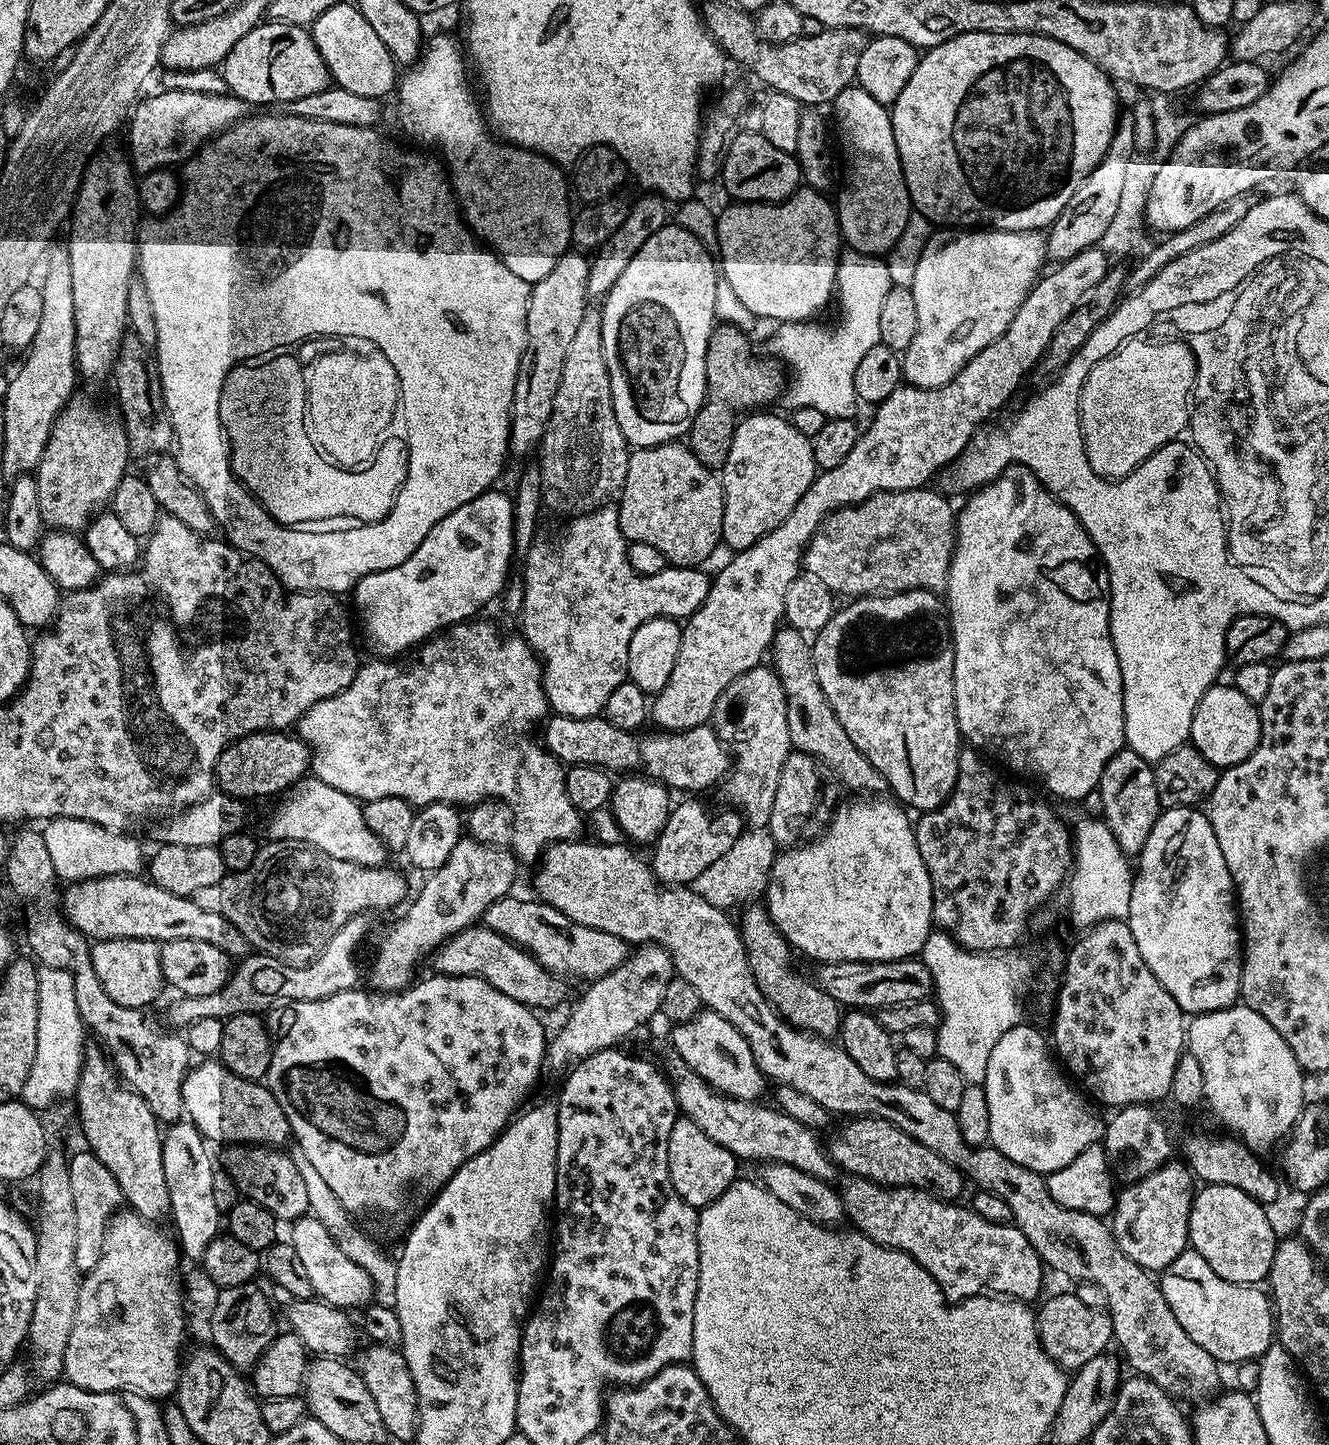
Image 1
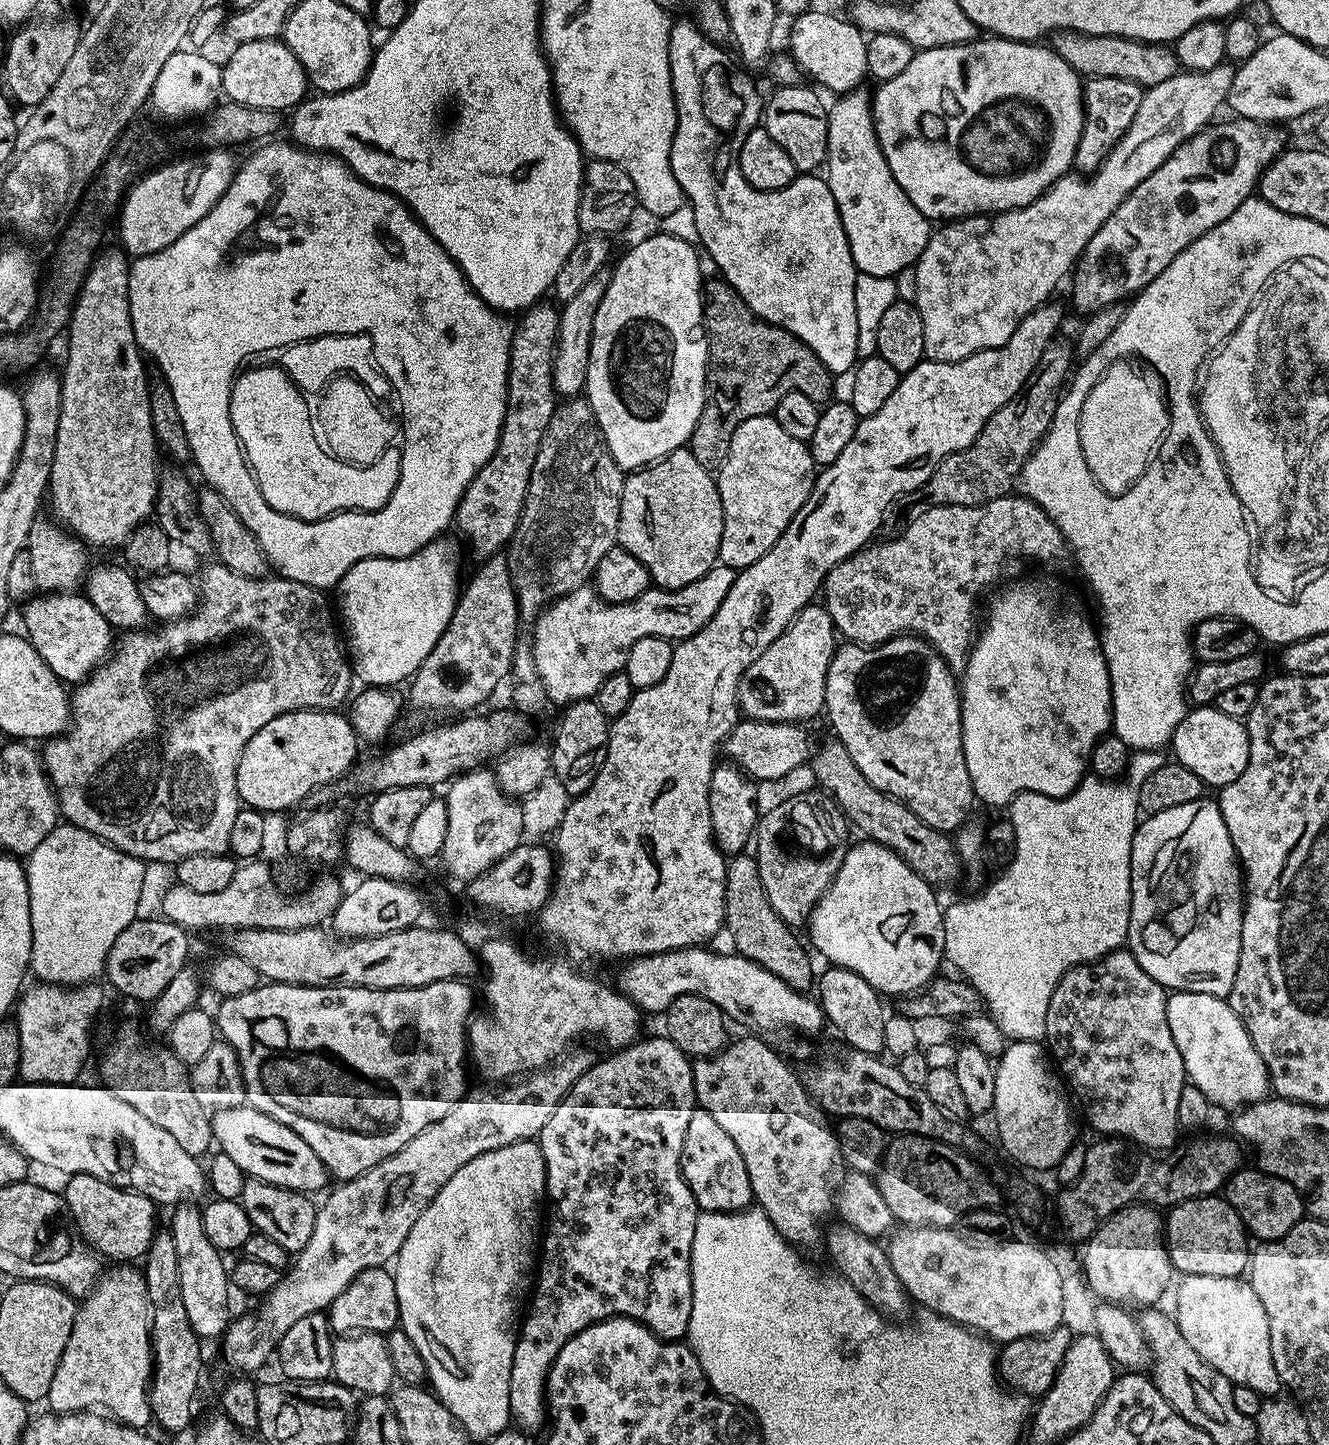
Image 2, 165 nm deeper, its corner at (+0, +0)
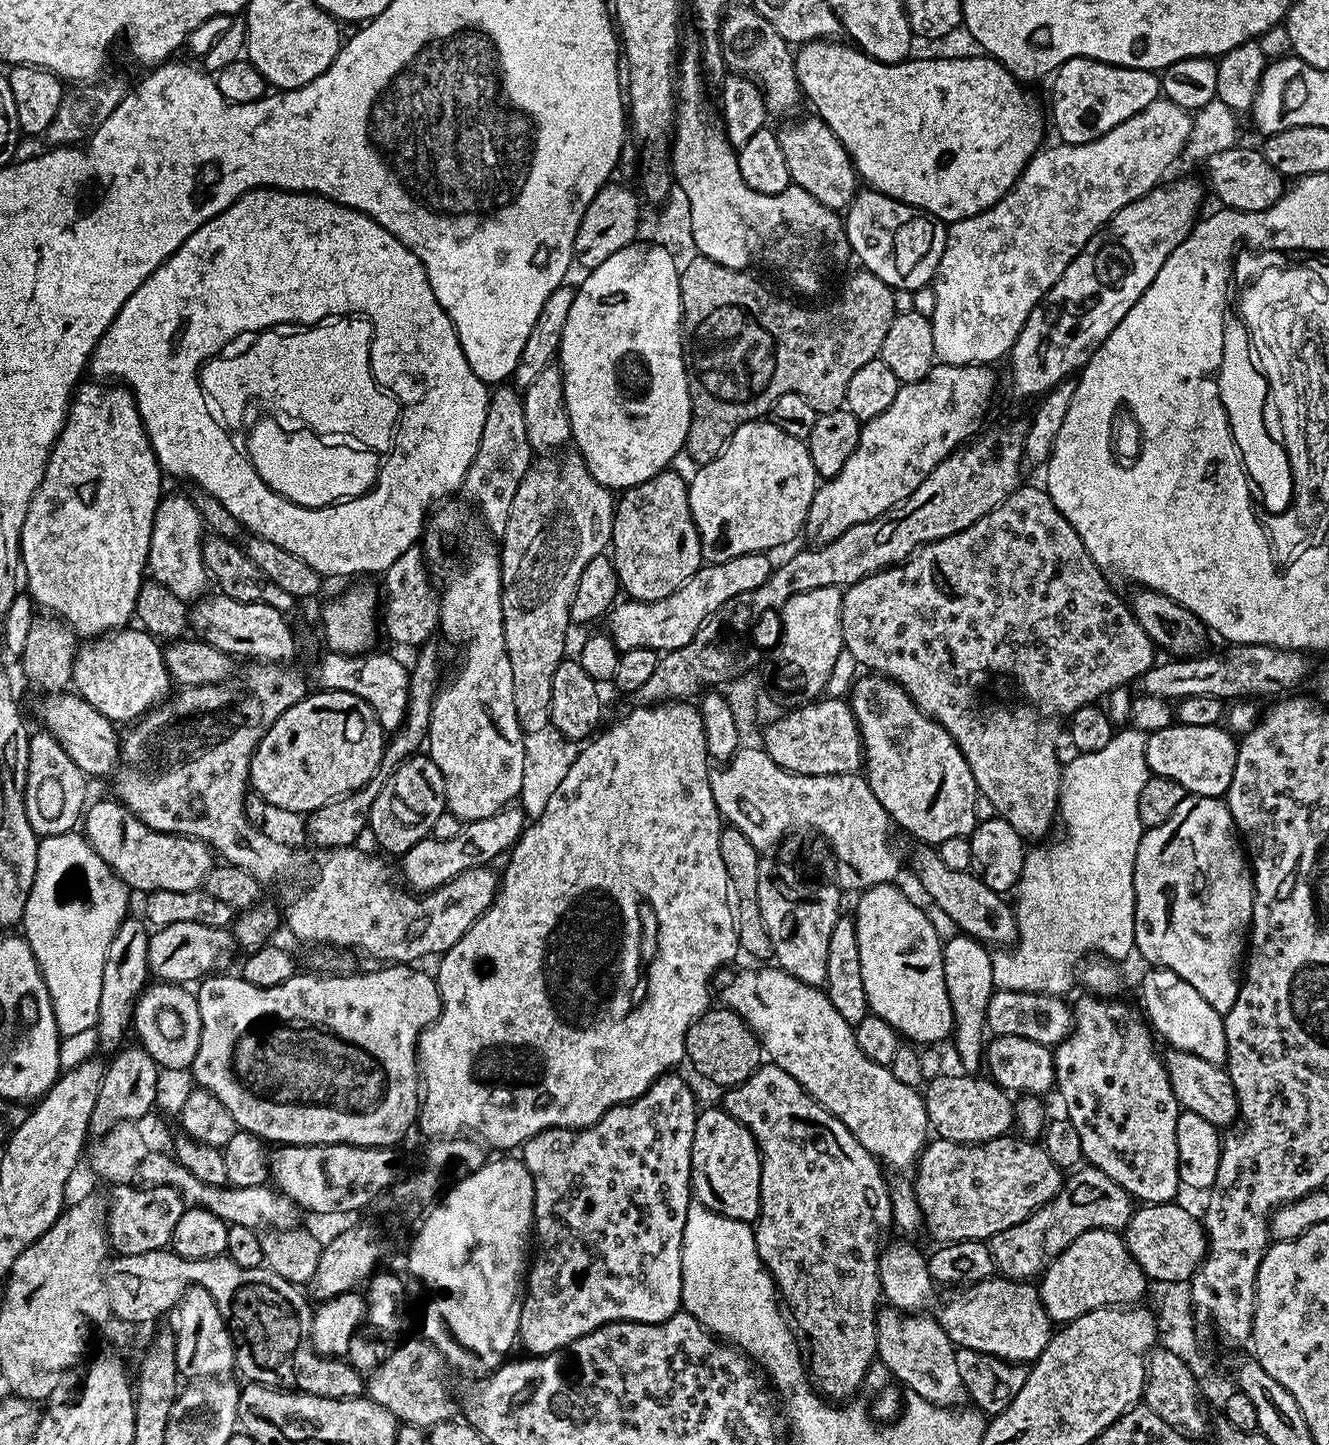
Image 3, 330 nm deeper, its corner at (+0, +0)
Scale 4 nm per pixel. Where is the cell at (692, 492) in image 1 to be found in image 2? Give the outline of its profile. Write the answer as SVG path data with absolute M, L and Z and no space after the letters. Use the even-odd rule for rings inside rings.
M687 447L676 448L653 464L629 471L624 477L616 538L619 547L630 550L630 554L634 554L634 558L646 566L649 581L655 587L690 586L690 582L698 582L702 574L716 567L720 558L723 525L722 498L718 494L716 476L704 468Z

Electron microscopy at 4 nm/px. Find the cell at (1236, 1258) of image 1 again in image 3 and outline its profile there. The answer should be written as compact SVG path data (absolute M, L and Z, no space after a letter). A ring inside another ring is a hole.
M1180 1202L1137 1207L1122 1235L1130 1254L1152 1282L1191 1281L1208 1253L1208 1236L1204 1233L1201 1217L1191 1216Z

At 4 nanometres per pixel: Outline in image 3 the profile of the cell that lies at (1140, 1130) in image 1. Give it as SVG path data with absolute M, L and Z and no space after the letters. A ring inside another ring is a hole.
M1091 1166L1077 1167L1065 1179L1053 1200L1018 1222L1018 1226L1010 1226L1010 1230L1002 1230L992 1237L990 1247L997 1273L1010 1280L1031 1281L1044 1273L1058 1254L1074 1242L1074 1238L1082 1238L1082 1234L1095 1228L1123 1230L1127 1228L1133 1211L1132 1195L1122 1190L1114 1178L1106 1178L1102 1170Z

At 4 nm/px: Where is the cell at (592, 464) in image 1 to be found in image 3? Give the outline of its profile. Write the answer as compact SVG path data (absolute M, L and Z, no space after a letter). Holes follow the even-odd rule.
M568 451L533 459L522 486L514 493L510 522L498 544L502 630L514 673L514 710L525 733L550 724L550 682L566 656L564 639L570 629L570 606L578 578L582 578L586 562L601 555L612 538L613 493L593 478L579 452Z

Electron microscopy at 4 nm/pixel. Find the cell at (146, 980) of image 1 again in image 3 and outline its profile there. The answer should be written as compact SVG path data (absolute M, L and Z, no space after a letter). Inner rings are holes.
M172 922L170 926L155 929L148 937L148 971L157 981L188 986L191 980L207 977L215 969L212 967L233 948L234 937L228 928L211 928L202 922Z

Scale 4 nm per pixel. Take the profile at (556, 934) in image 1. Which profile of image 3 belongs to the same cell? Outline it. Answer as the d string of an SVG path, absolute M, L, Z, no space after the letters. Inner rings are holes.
M768 966L757 967L760 968L757 972L740 972L721 992L719 989L718 996L724 999L721 1000L723 1007L732 1009L740 1015L759 1040L760 1047L763 1048L763 1051L766 1053L767 1059L771 1061L771 1063L778 1065L782 1070L786 1070L786 1074L790 1074L790 1078L794 1078L794 1082L801 1084L831 1116L838 1118L838 1122L842 1122L842 1126L846 1126L846 1130L850 1130L850 1134L854 1134L854 1138L858 1138L858 1142L862 1142L862 1146L866 1151L876 1157L881 1165L887 1166L887 1164L889 1164L892 1168L911 1169L916 1161L920 1159L920 1154L924 1151L925 1144L929 1143L930 1140L930 1125L923 1095L921 1095L917 1089L898 1082L898 1078L894 1078L894 1074L889 1065L870 1062L870 1058L866 1058L866 1054L862 1054L862 1050L859 1049L858 1042L856 1041L856 1033L853 1025L848 1024L846 1018L842 1018L842 1014L838 1014L838 1010L834 1010L827 991L821 990L813 984L798 982L798 978L786 974L779 966L771 966L772 968L764 967Z

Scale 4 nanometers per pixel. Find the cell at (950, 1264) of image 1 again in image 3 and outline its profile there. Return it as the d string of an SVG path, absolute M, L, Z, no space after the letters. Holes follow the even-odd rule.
M999 1274L990 1280L961 1287L938 1308L942 1330L957 1348L978 1350L982 1354L1009 1360L1012 1364L1031 1365L1046 1350L1054 1331L1040 1289L1035 1283L1010 1280ZM944 1304L944 1305L943 1305ZM940 1312L940 1313L939 1313Z

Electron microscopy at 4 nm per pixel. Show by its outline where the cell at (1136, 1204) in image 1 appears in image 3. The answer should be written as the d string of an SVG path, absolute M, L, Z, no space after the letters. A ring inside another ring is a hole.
M1095 1228L1082 1234L1082 1238L1074 1238L1074 1242L1070 1242L1070 1246L1066 1250L1062 1250L1062 1254L1058 1254L1056 1261L1042 1273L1038 1287L1049 1320L1063 1326L1069 1320L1078 1318L1090 1310L1113 1306L1132 1306L1143 1301L1140 1299L1149 1291L1150 1281L1144 1275L1142 1266L1138 1266L1138 1262L1130 1254L1124 1237L1119 1231L1110 1228Z

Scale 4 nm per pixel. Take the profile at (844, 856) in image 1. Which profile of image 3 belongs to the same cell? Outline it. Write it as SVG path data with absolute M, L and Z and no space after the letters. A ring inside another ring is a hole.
M895 883L879 884L873 888L868 888L865 892L859 893L856 904L856 913L854 919L856 922L856 933L858 934L858 958L862 958L862 986L866 986L866 998L868 999L868 1011L873 1016L882 1018L886 1022L890 1022L890 1026L894 1026L894 1030L900 1033L905 1041L911 1042L916 1046L936 1046L939 1040L944 1040L953 1035L954 1021L952 1019L952 1007L950 1006L950 998L946 994L946 978L942 970L942 958L944 957L944 946L940 939L940 935L934 930L934 926L930 922L927 911L923 907L919 908L914 901L908 900L908 896L902 889L896 888Z

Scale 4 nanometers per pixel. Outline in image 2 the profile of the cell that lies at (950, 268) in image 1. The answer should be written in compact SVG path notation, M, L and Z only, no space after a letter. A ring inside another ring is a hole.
M1228 62L1214 66L1214 70L1206 70L1205 72L1177 71L1176 75L1166 78L1166 82L1158 82L1158 86L1145 91L1142 106L1138 106L1138 114L1134 114L1134 122L1130 126L1130 130L1126 130L1123 138L1113 146L1110 154L1105 158L1104 164L1097 172L1093 172L1089 176L1084 174L1064 176L1061 180L1054 181L1051 188L1046 189L1038 199L1030 202L1025 208L1012 208L1009 212L969 216L963 220L948 222L937 227L926 242L926 250L922 250L922 254L917 258L914 265L917 276L915 306L922 314L922 330L926 330L925 357L938 362L958 362L970 358L970 354L975 352L1002 347L1006 338L1010 338L1010 334L1014 334L1014 330L1018 330L1018 322L1022 322L1022 318L1026 318L1026 314L1030 314L1034 309L1049 303L1051 296L1048 295L1063 282L1067 272L1069 275L1075 269L1076 261L1084 253L1084 248L1090 242L1090 238L1094 238L1094 234L1098 234L1098 230L1102 230L1106 218L1110 218L1110 214L1114 214L1114 210L1118 210L1118 206L1132 193L1134 186L1138 186L1138 182L1150 178L1150 174L1154 174L1154 170L1158 170L1158 166L1162 166L1162 162L1166 162L1166 158L1170 158L1170 154L1174 154L1174 150L1178 150L1178 146L1182 146L1182 142L1186 142L1195 132L1201 132L1203 128L1207 128L1209 124L1213 123L1215 116L1212 115L1219 110L1220 104L1222 108L1228 99L1230 82L1234 82L1234 68Z

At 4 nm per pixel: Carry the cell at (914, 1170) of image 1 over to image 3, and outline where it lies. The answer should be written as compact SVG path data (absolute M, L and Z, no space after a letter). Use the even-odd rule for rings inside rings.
M1016 1134L999 1136L985 1144L959 1144L939 1138L925 1144L920 1159L914 1165L914 1189L917 1204L921 1207L926 1232L936 1242L953 1244L963 1240L991 1241L993 1236L1010 1226L1018 1226L1032 1212L1050 1202L1060 1192L1066 1176L1058 1165L1050 1162L1050 1154L1036 1142Z

